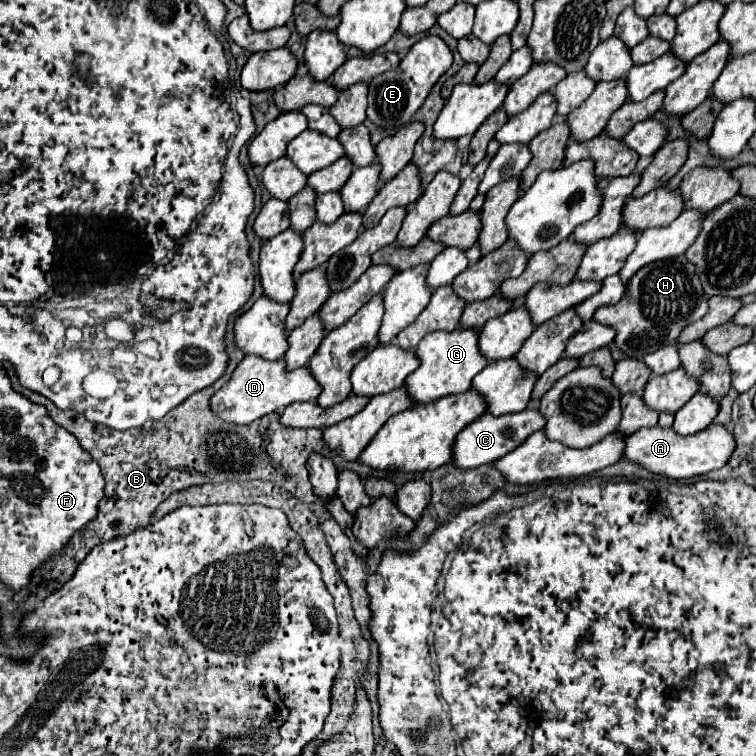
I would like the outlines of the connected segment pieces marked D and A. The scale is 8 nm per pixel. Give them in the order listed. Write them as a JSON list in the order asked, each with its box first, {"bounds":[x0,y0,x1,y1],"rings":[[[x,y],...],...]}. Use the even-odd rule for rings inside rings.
[{"bounds":[210,356,322,424],"rings":[[[246,356],[238,368],[234,370],[230,382],[226,382],[210,400],[212,412],[234,424],[250,424],[270,412],[280,412],[294,402],[316,400],[322,392],[322,386],[314,380],[312,372],[304,368],[286,370],[286,362],[280,360],[264,360],[262,356]]]},{"bounds":[624,424,736,480],"rings":[[[710,424],[706,430],[690,436],[678,436],[672,430],[672,426],[668,428],[652,426],[652,428],[640,428],[626,438],[624,456],[652,472],[666,474],[670,478],[680,480],[680,478],[690,478],[696,474],[706,474],[710,470],[722,468],[730,460],[734,448],[736,448],[734,434],[722,424]]]}]

